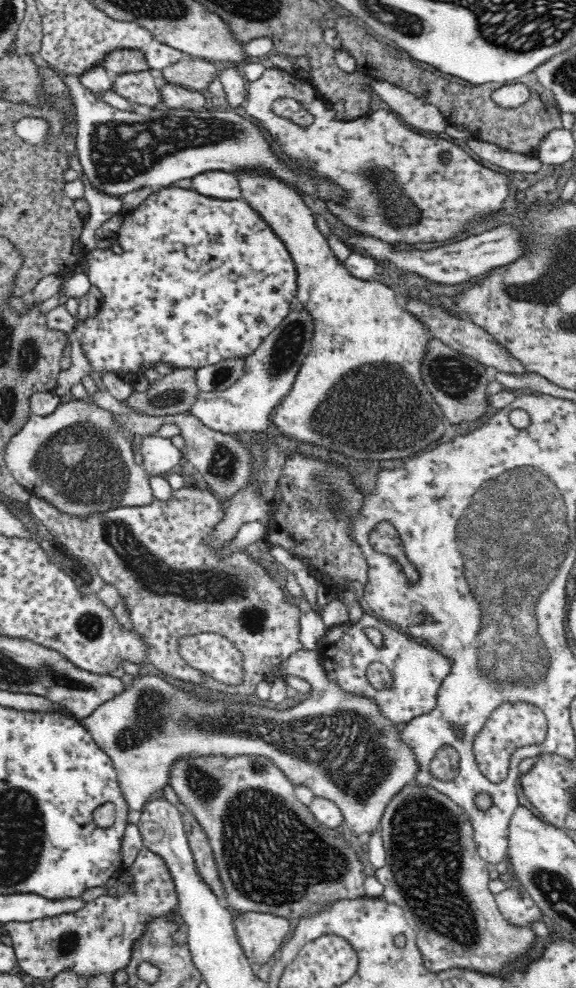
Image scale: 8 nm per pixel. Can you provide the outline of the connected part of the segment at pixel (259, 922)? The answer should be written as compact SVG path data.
M244 912L234 918L233 927L252 966L266 964L275 956L290 932L287 918L265 912Z

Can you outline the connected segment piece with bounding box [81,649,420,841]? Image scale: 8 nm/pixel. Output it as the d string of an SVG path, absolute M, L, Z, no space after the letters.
M300 649L296 651L294 655L286 660L283 660L278 667L271 672L273 676L272 682L285 682L288 676L296 679L304 679L310 683L311 692L308 698L300 701L294 706L290 706L286 709L276 709L268 706L257 704L256 702L232 702L228 700L218 700L214 698L202 698L196 692L186 690L182 686L176 686L171 684L158 676L158 674L142 673L138 676L133 676L130 680L130 684L124 687L123 691L120 691L116 696L113 696L110 700L101 704L89 718L81 720L83 726L88 728L88 731L92 734L93 740L111 757L114 767L116 767L117 778L119 781L119 788L122 795L127 802L128 810L141 811L145 804L152 798L163 798L162 792L171 784L172 768L177 763L189 759L207 758L207 757L224 757L235 758L238 756L256 756L268 759L269 762L275 764L276 768L283 772L288 781L296 786L304 786L312 792L312 795L318 798L324 798L333 802L339 809L346 824L345 828L350 829L350 832L363 841L367 841L367 837L374 834L379 830L381 816L385 811L386 805L390 802L390 799L401 792L402 788L406 787L409 783L413 782L416 772L420 770L420 763L416 757L416 752L412 746L409 746L402 737L399 724L393 724L392 720L388 719L388 716L384 715L384 711L380 711L380 705L374 703L374 699L368 698L368 695L364 693L354 693L352 691L344 691L338 683L332 681L322 665L322 659L319 656L318 650L304 650Z

